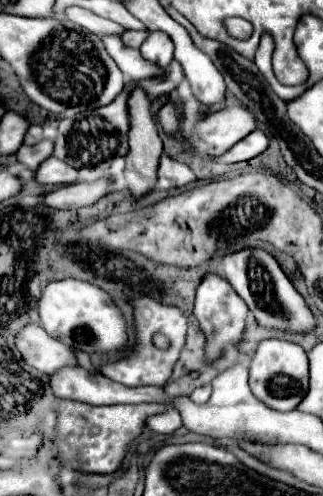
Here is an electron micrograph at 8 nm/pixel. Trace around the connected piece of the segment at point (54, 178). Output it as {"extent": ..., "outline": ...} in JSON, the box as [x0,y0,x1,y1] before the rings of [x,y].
{"extent":[34,158,78,186],"outline":[[[48,158],[48,160],[44,160],[44,164],[40,164],[40,168],[34,172],[34,180],[36,180],[38,184],[64,186],[64,184],[76,182],[76,180],[78,180],[78,172],[76,172],[76,168],[72,168],[72,166],[66,164],[64,160]]]}

